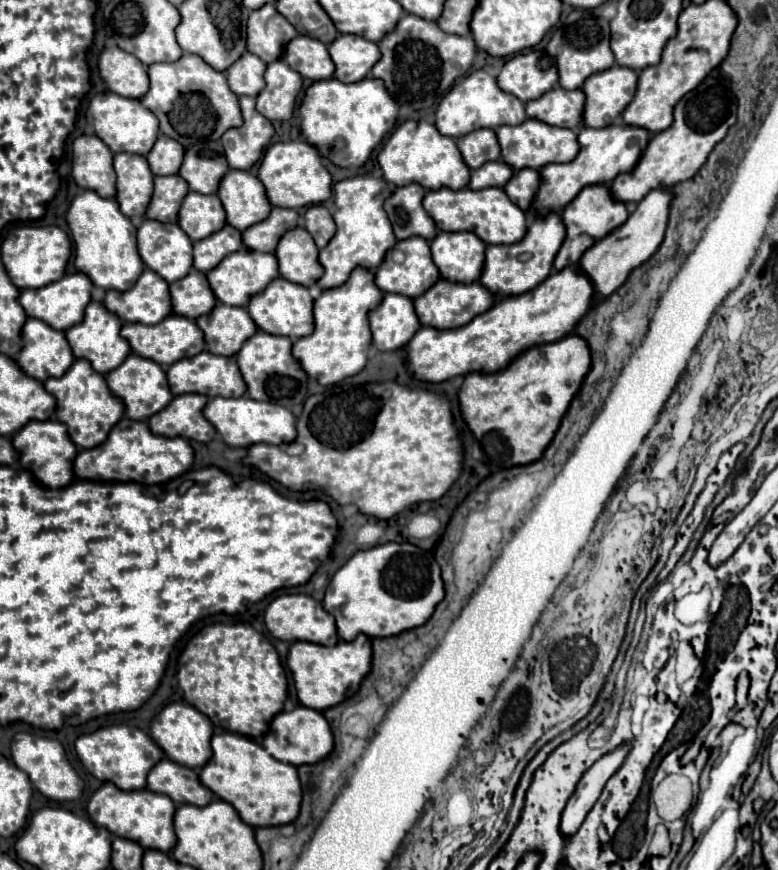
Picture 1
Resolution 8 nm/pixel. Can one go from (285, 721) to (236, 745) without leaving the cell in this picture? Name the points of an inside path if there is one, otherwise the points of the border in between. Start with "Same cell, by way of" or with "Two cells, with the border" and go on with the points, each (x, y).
Two cells, with the border (261, 744), (274, 758), (276, 758), (276, 760), (279, 760), (280, 762), (285, 762), (286, 764), (292, 764), (292, 766), (297, 767)

